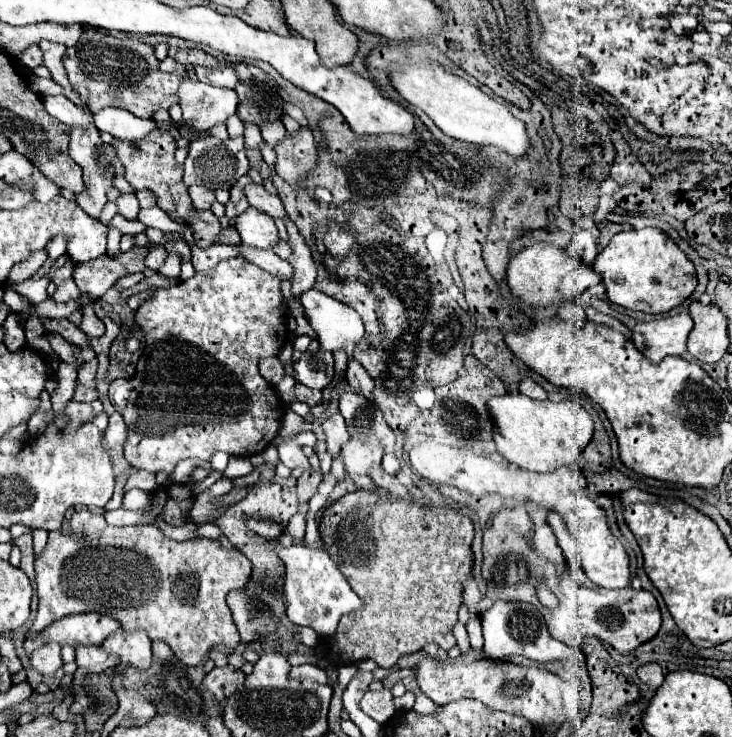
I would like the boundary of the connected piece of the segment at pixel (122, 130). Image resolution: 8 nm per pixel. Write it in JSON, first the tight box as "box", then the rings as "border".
{"box":[94,107,156,141],"border":[[[106,107],[98,115],[94,115],[94,123],[98,131],[108,131],[116,139],[138,141],[144,139],[150,131],[156,129],[154,119],[138,119],[126,109],[120,107]]]}

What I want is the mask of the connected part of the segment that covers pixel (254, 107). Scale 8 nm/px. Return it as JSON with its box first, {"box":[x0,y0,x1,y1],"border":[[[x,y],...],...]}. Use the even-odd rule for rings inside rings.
{"box":[234,63,284,123],"border":[[[240,63],[236,67],[238,83],[234,91],[238,93],[238,117],[244,123],[270,123],[280,121],[284,115],[282,99],[278,93],[278,83],[270,79],[268,73],[254,65]]]}

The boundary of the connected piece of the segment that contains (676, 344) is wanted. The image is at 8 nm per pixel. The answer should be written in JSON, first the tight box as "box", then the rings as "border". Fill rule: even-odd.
{"box":[632,313,692,365],"border":[[[688,313],[666,315],[648,323],[636,323],[632,341],[654,365],[668,355],[684,355],[686,339],[692,331],[692,317]]]}

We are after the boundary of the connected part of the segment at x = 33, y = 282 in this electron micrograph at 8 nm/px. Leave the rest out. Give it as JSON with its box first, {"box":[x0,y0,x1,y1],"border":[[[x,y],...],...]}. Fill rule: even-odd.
{"box":[8,277,50,305],"border":[[[40,277],[40,279],[26,279],[26,281],[20,281],[20,283],[8,283],[8,287],[12,287],[16,293],[24,295],[30,303],[38,305],[38,303],[48,299],[48,293],[46,293],[48,283],[50,281],[46,277]]]}

